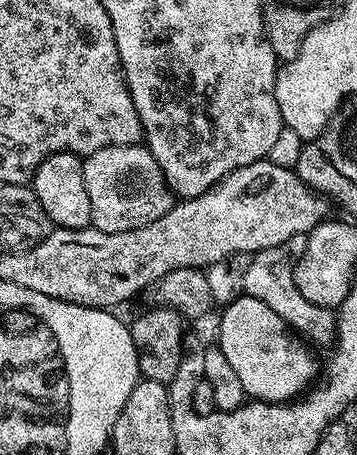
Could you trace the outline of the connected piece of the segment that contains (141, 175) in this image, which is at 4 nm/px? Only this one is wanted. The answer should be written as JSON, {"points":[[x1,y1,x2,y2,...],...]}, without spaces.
{"points":[[144,144,112,145,88,154,83,161,83,179,87,183,87,196,91,199,92,228,104,233,131,231,167,215,175,204,175,194,169,187,168,181,159,163,151,155]]}

